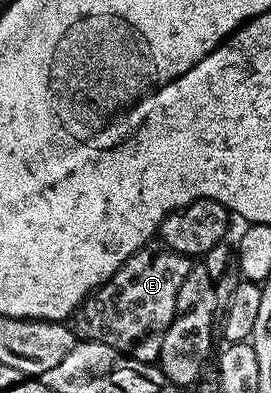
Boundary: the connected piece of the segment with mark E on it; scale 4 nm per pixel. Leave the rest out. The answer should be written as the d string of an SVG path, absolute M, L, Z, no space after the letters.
M155 239L150 244L140 247L131 257L118 268L116 275L98 286L93 293L83 299L81 305L74 312L72 328L74 334L96 343L104 343L132 359L140 359L151 363L157 362L160 355L160 347L164 343L164 335L176 316L176 295L180 295L180 287L188 276L192 264L191 258L183 253L172 251L162 244L161 240Z

